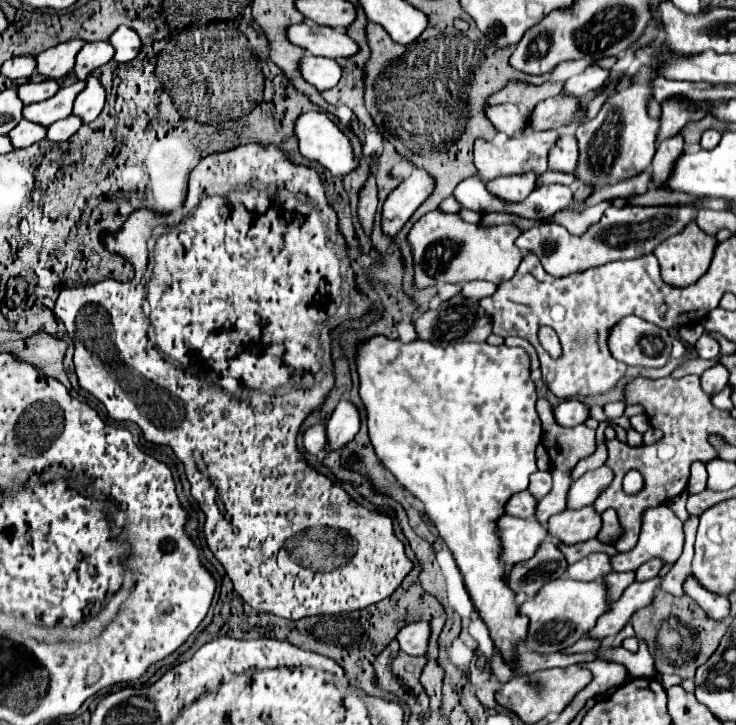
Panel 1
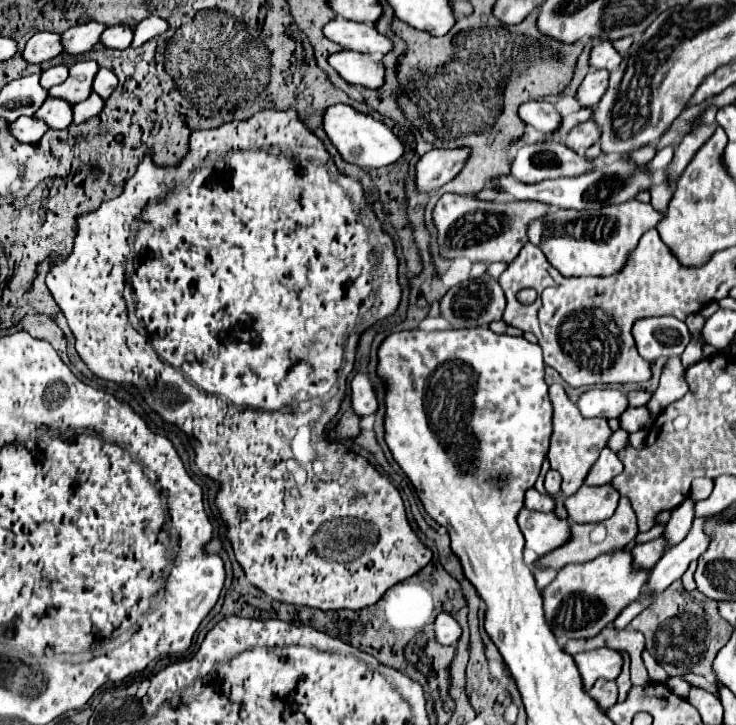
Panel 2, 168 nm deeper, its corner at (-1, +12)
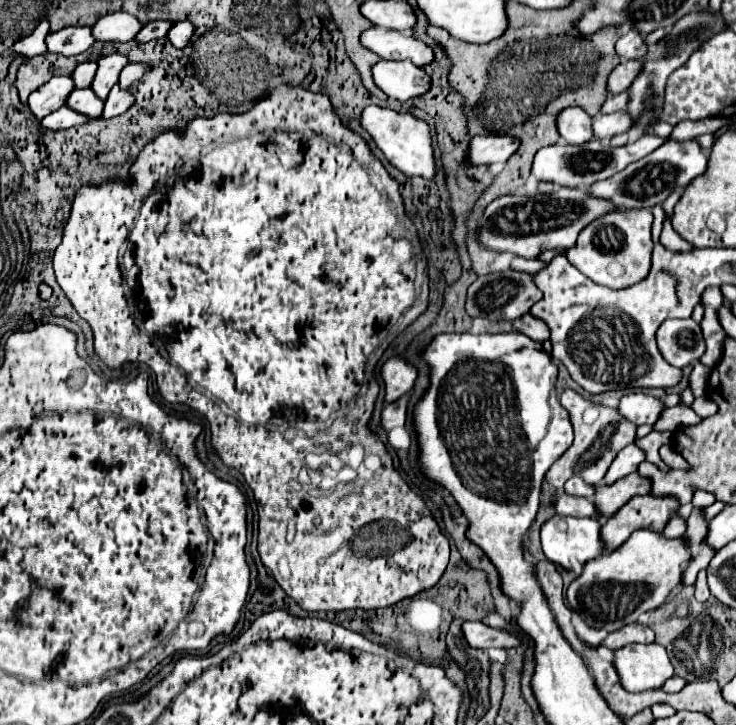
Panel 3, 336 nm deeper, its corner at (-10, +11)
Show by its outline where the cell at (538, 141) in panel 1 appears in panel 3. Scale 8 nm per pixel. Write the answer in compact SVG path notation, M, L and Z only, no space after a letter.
M625 91L625 93L621 93L621 95L611 95L611 97L605 101L605 105L603 105L601 113L621 111L621 109L625 109L625 107L627 107L627 91Z

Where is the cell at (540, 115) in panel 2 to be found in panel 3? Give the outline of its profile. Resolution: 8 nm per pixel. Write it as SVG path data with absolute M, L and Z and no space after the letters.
M569 107L559 113L557 129L563 139L575 145L583 145L593 139L593 127L591 127L591 115L587 115L579 107Z

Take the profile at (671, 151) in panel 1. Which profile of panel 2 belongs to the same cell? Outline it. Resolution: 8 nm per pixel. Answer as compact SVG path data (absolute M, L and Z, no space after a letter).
M668 180L656 184L650 188L650 194L652 194L652 202L656 210L666 210L668 208L668 202L672 198L672 184Z

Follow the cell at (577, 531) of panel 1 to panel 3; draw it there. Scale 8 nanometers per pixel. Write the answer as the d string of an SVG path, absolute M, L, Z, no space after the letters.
M631 473L623 479L619 479L613 485L603 485L597 487L595 493L595 505L599 509L601 515L611 517L613 513L617 513L631 497L635 495L647 495L651 491L651 481L647 481L647 477L643 477L641 473Z

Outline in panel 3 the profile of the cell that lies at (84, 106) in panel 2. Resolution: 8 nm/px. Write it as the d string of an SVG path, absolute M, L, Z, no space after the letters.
M115 85L105 101L105 111L103 111L103 119L111 119L117 117L121 113L125 113L131 105L135 103L135 95L129 93L127 89L121 89L119 85Z

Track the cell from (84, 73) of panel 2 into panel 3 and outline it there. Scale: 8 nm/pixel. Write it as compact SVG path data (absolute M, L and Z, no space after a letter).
M119 53L101 57L101 59L99 59L99 69L97 69L97 75L95 75L95 81L93 81L91 89L93 89L101 99L107 99L107 93L109 93L111 87L119 81L119 73L121 73L121 69L123 69L127 63L129 63L127 57L123 57L123 55L119 55Z

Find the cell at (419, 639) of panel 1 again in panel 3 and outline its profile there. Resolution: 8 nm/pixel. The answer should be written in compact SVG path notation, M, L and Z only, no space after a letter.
M465 621L463 623L463 635L471 647L481 647L481 649L489 649L489 647L511 649L511 647L521 645L521 641L515 635L511 635L507 631L491 629L481 621Z

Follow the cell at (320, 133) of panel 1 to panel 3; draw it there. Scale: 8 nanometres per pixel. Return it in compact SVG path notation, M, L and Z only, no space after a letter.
M369 105L361 115L361 125L369 131L375 145L385 153L385 157L401 169L407 177L423 177L433 181L437 177L437 159L433 153L433 139L427 121L413 117L411 113L397 113L393 109Z

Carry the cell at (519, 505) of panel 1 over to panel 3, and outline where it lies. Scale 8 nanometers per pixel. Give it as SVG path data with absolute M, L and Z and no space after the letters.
M557 495L555 497L555 511L559 515L571 515L571 517L601 517L601 513L595 509L595 503L585 497L573 497L573 495Z

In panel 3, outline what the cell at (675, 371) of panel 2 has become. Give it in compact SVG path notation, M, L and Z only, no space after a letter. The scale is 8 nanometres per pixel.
M695 363L693 365L693 373L691 373L691 379L689 379L689 387L693 389L693 393L695 393L695 397L701 397L701 395L705 395L705 391L707 391L707 377L709 377L709 371L711 369L707 369L703 363Z

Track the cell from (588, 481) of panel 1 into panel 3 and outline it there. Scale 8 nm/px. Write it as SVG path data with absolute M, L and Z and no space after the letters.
M635 443L627 445L625 449L619 451L619 455L615 457L615 461L611 463L611 469L605 475L605 485L611 485L623 477L627 477L629 473L637 471L637 467L645 461L645 451L639 449Z

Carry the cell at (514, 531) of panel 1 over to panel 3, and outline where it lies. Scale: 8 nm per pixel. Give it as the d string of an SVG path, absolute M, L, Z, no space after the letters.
M555 515L553 519L549 519L543 529L541 529L541 545L543 545L543 553L551 563L557 563L565 569L571 569L575 563L585 565L587 561L607 553L603 537L601 537L601 527L603 523L599 519L591 519L591 517L561 517Z

